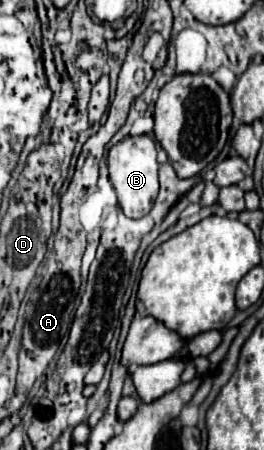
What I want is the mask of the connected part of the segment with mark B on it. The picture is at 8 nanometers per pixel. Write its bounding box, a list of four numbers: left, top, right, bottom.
[107,134,159,218]

